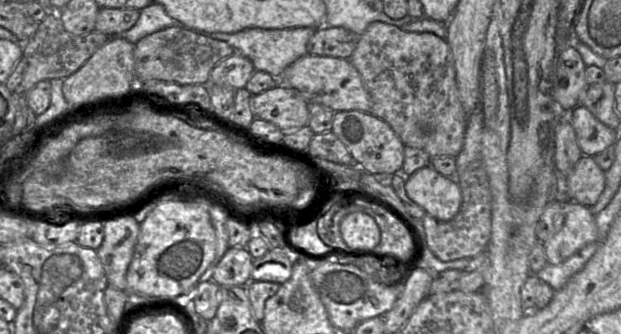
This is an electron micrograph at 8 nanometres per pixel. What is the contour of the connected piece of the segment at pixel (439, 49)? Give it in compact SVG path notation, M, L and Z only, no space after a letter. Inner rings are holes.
M373 22L367 30L359 37L356 48L350 58L351 63L359 72L363 83L369 92L372 100L371 112L373 115L387 122L404 145L416 147L427 152L431 158L439 156L456 157L462 150L465 138L465 132L469 116L466 114L456 84L456 71L453 54L446 40L433 33L414 33L404 31L397 26L383 22Z

